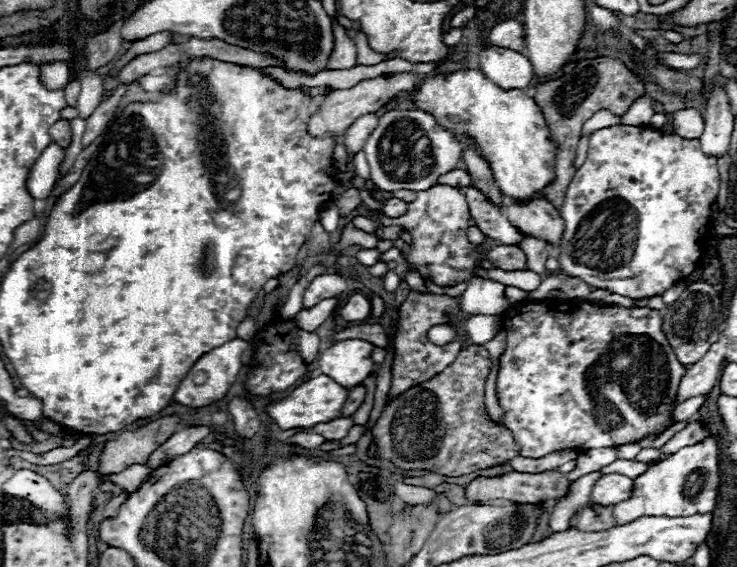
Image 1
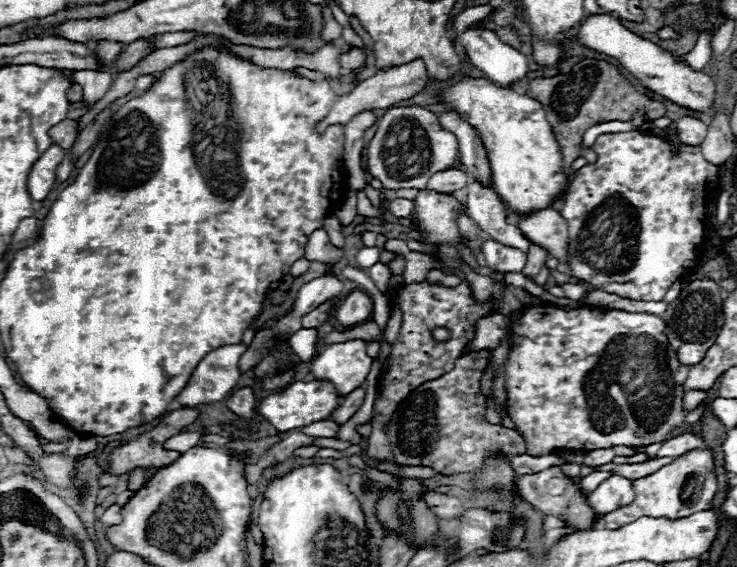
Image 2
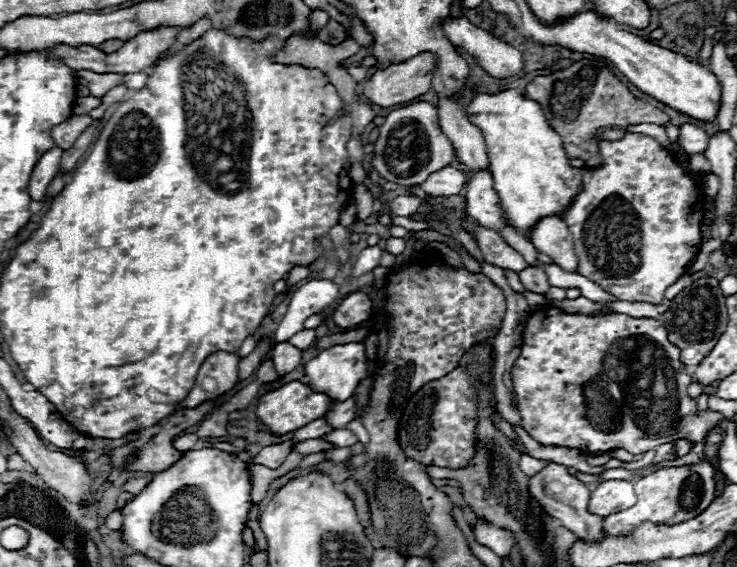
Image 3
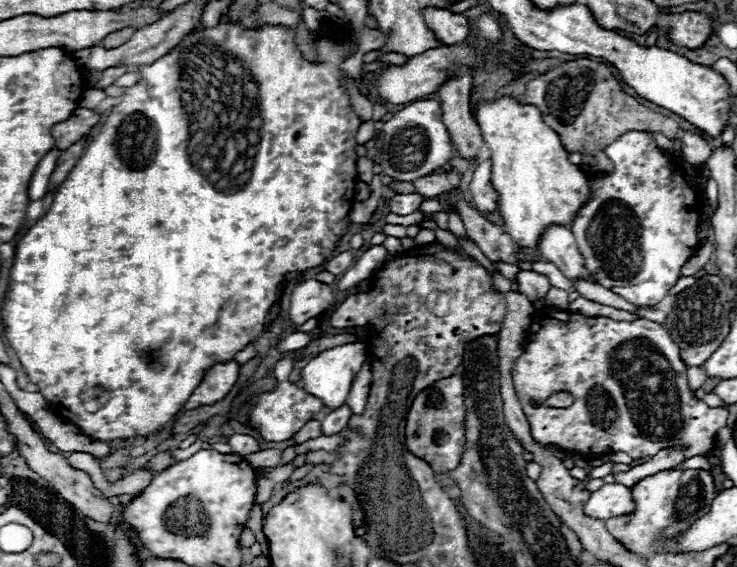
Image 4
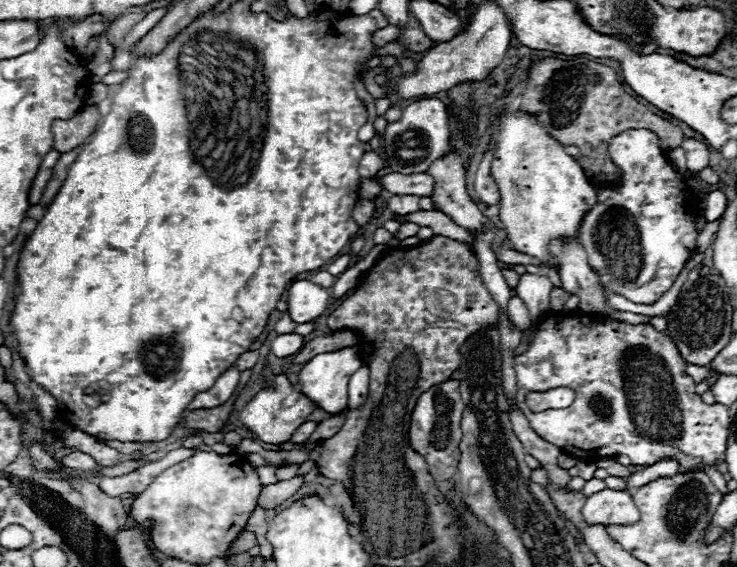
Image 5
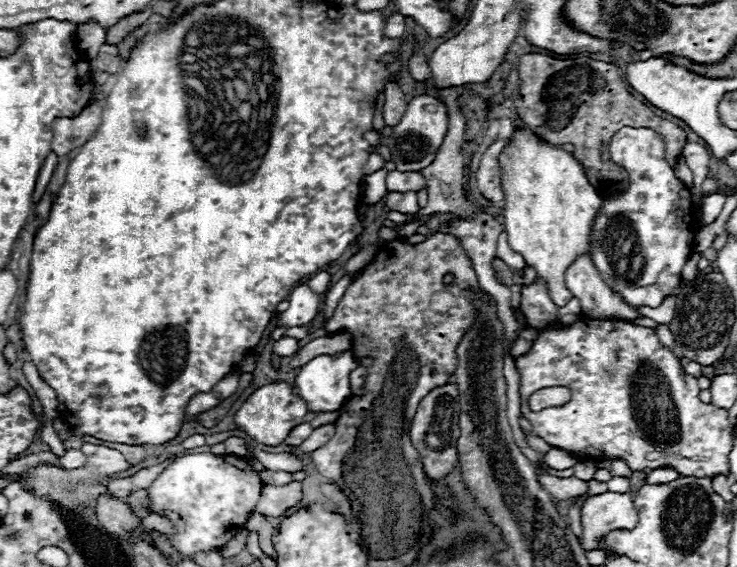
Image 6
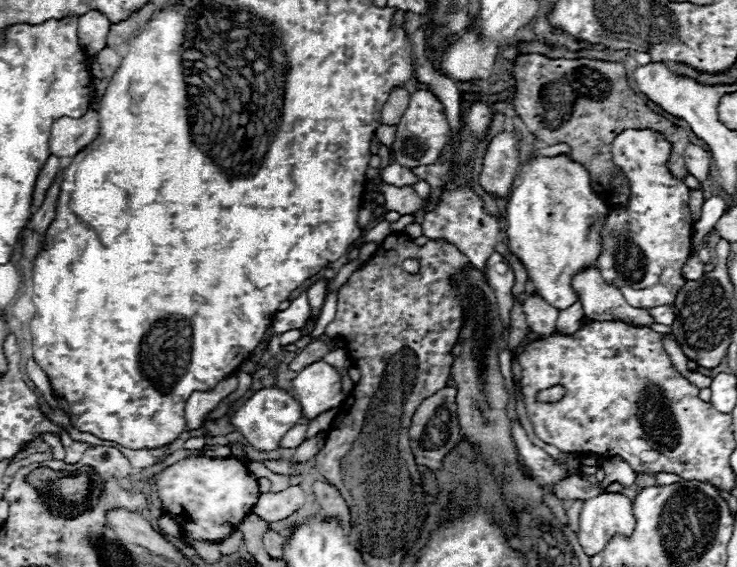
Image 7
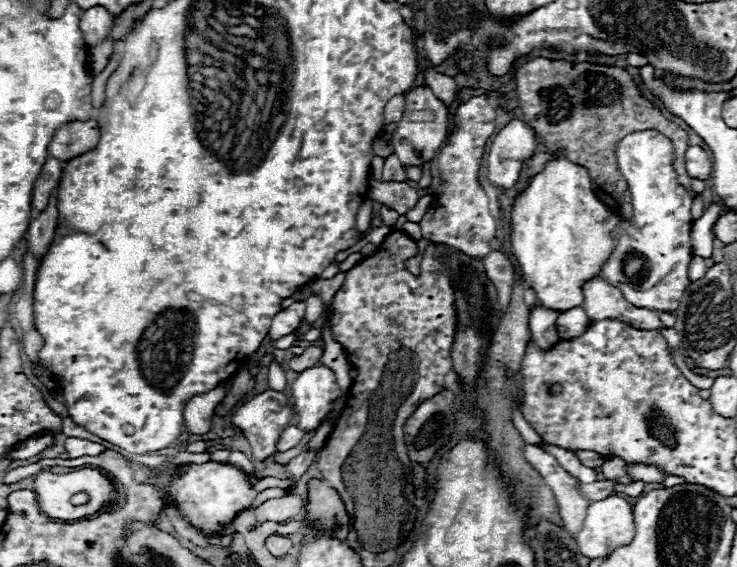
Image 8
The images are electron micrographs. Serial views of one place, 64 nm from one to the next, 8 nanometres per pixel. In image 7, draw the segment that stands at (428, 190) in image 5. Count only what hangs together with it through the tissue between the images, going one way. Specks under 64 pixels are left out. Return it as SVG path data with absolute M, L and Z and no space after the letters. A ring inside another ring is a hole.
M396 162L390 164L390 166L386 166L386 170L382 172L382 180L386 184L398 186L398 188L402 188L402 186L414 186L416 182L420 182L420 178L414 176L414 172L410 168L402 168Z

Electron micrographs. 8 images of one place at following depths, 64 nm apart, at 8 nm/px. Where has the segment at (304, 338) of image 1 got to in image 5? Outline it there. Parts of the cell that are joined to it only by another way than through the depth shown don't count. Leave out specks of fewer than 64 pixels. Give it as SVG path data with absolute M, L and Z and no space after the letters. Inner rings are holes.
M280 334L272 340L272 354L278 358L286 358L298 352L304 346L304 338L300 334Z

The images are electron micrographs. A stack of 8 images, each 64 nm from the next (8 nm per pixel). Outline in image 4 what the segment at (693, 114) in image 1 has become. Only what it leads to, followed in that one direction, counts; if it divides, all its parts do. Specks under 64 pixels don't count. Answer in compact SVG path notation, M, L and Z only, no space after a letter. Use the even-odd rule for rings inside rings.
M686 130L682 132L682 152L692 166L700 166L710 156L710 144L704 136Z

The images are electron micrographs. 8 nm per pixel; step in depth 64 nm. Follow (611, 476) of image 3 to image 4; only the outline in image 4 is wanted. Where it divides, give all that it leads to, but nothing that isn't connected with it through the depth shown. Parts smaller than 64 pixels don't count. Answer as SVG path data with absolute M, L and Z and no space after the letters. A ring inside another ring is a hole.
M676 446L676 448L662 448L656 456L652 456L648 462L640 464L640 466L634 466L632 470L628 472L618 472L618 474L612 474L616 482L620 484L626 484L626 486L634 486L638 480L646 478L646 476L652 476L654 472L660 472L660 470L666 470L666 468L676 468L676 464L680 464L684 460L684 448L682 446Z

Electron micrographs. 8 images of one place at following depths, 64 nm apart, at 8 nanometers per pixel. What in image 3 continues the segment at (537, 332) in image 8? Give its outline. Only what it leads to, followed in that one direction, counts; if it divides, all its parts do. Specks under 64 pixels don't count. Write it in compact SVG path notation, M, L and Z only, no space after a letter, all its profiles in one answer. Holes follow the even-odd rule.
M528 266L520 272L520 282L532 292L546 292L550 288L548 274L540 266Z

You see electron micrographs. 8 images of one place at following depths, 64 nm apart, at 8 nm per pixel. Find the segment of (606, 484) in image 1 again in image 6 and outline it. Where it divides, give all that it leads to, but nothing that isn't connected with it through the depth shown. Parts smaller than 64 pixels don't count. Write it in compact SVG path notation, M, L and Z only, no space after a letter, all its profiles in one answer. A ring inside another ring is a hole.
M604 492L584 500L582 510L582 528L584 528L584 548L592 550L598 546L598 540L616 528L634 528L638 514L630 494Z

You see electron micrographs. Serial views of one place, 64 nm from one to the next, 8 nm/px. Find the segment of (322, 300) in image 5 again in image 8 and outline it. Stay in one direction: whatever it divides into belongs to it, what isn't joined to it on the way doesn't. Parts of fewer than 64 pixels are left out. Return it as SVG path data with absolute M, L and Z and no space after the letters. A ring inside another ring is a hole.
M294 302L290 308L280 310L274 318L272 318L272 326L270 326L270 338L278 340L294 330L298 330L304 322L304 314L306 314L306 302Z

